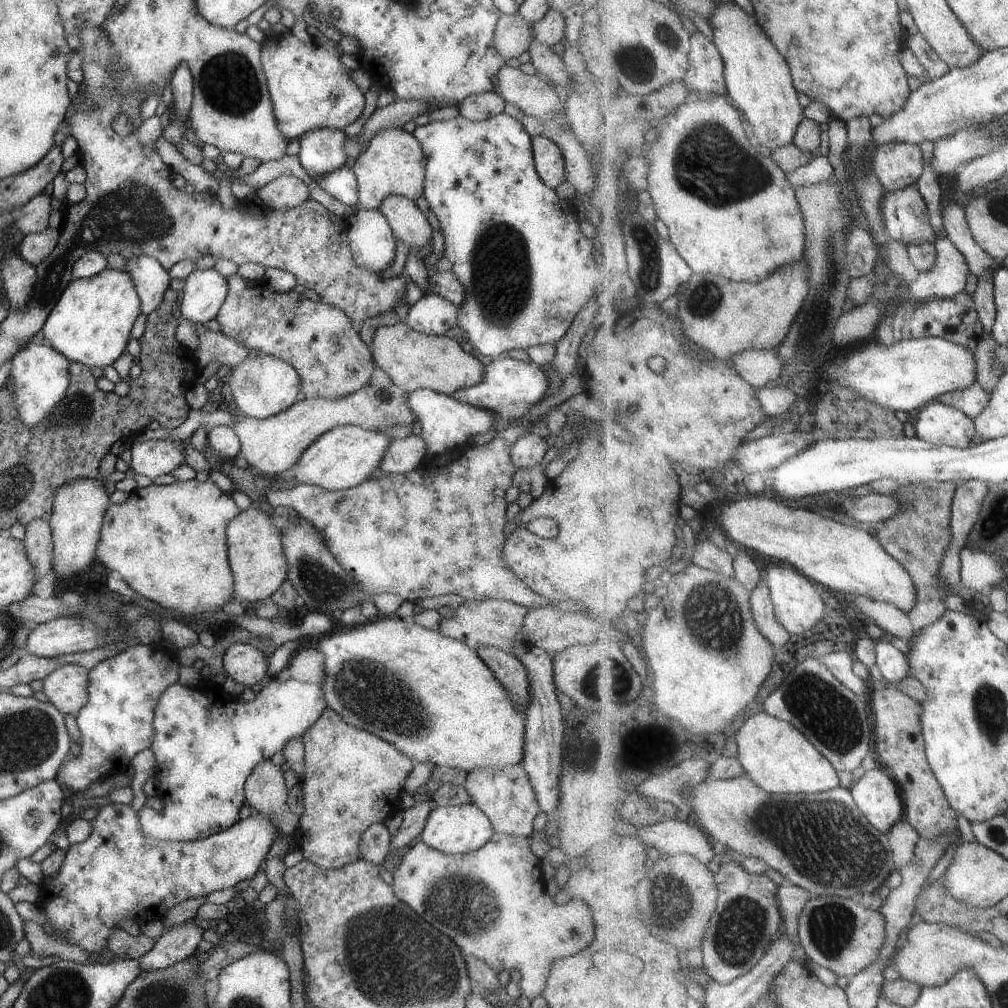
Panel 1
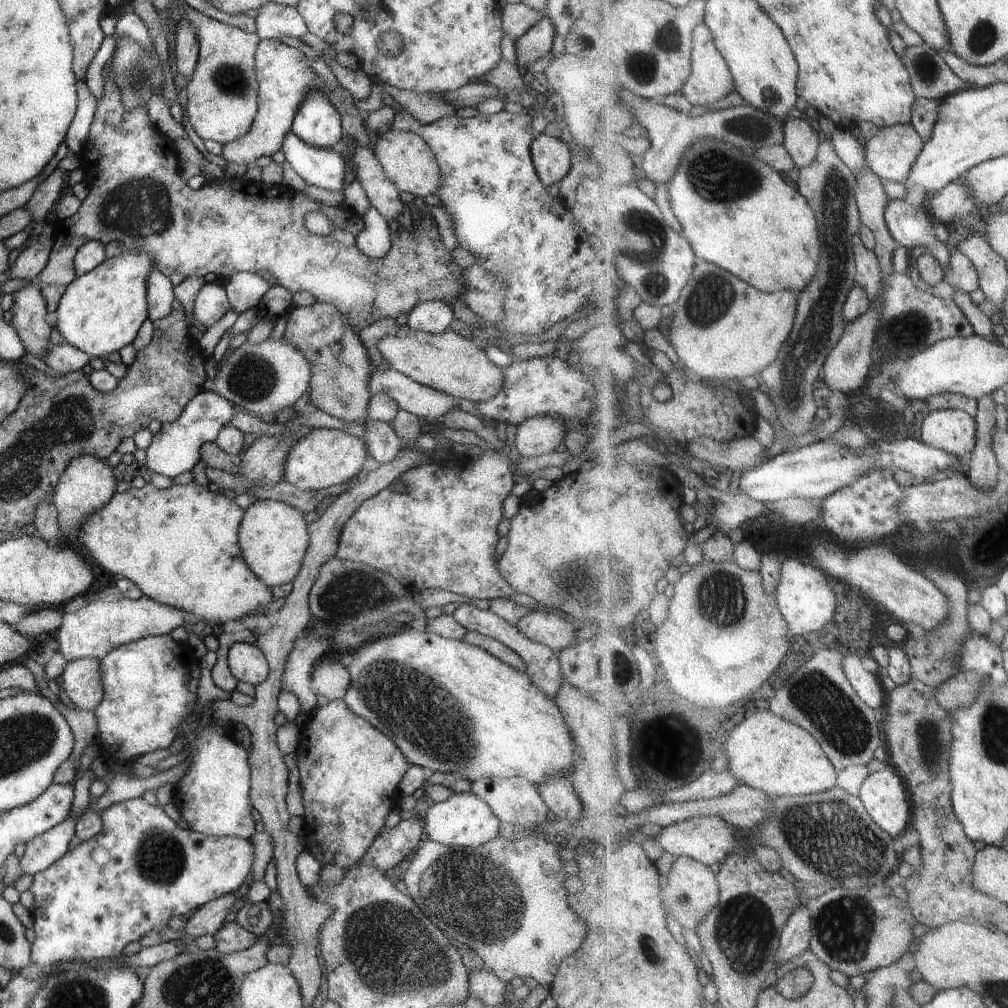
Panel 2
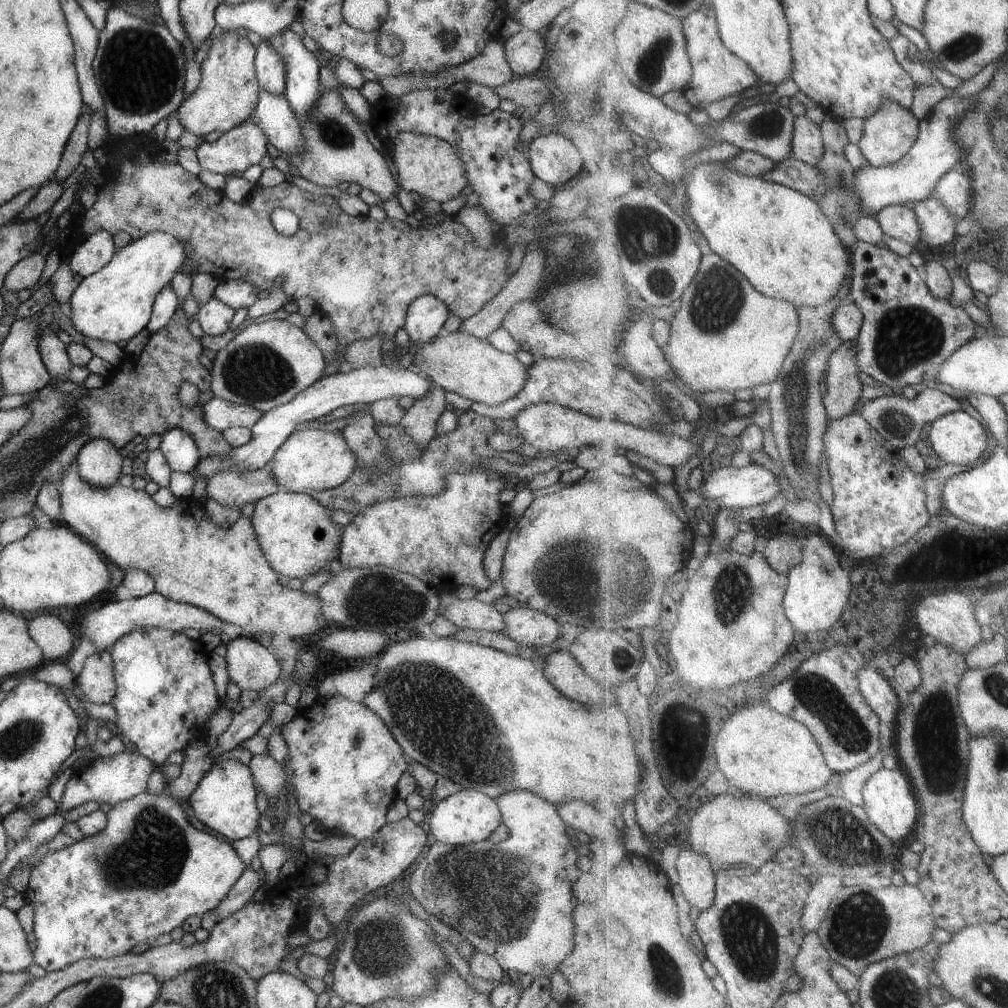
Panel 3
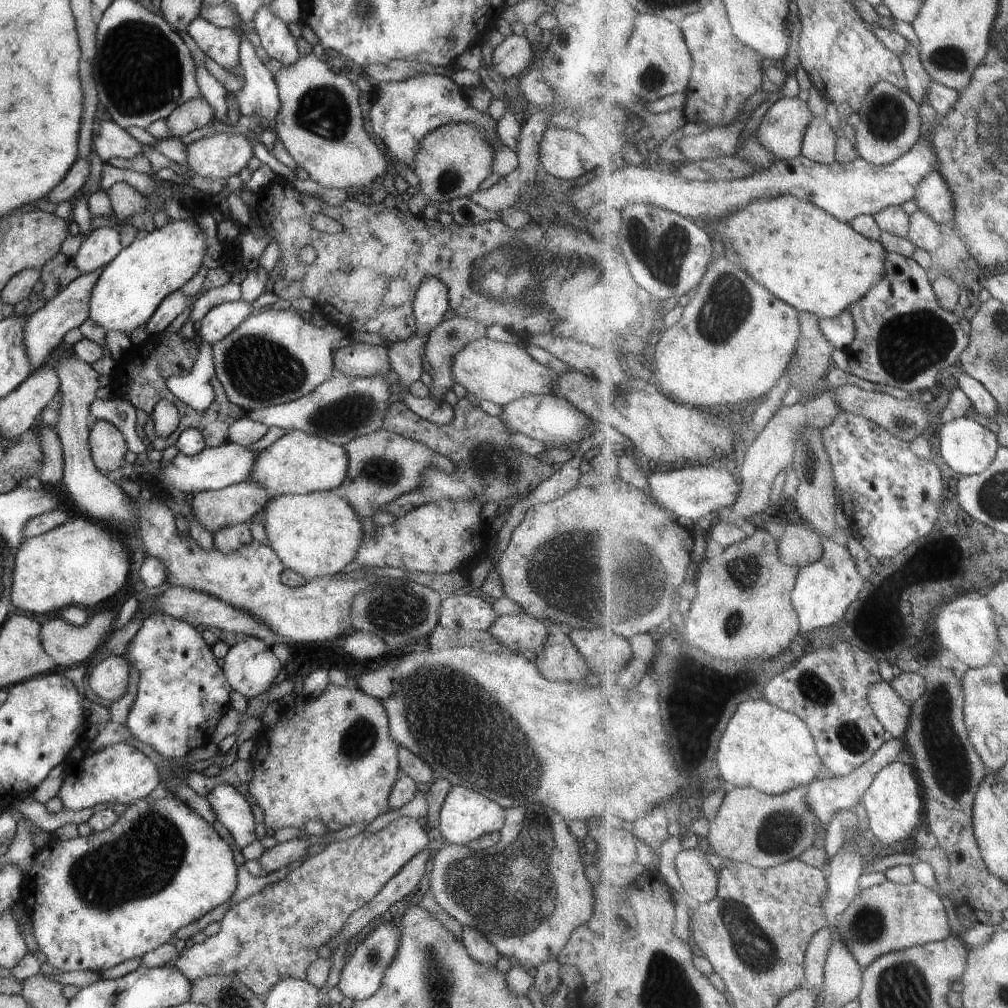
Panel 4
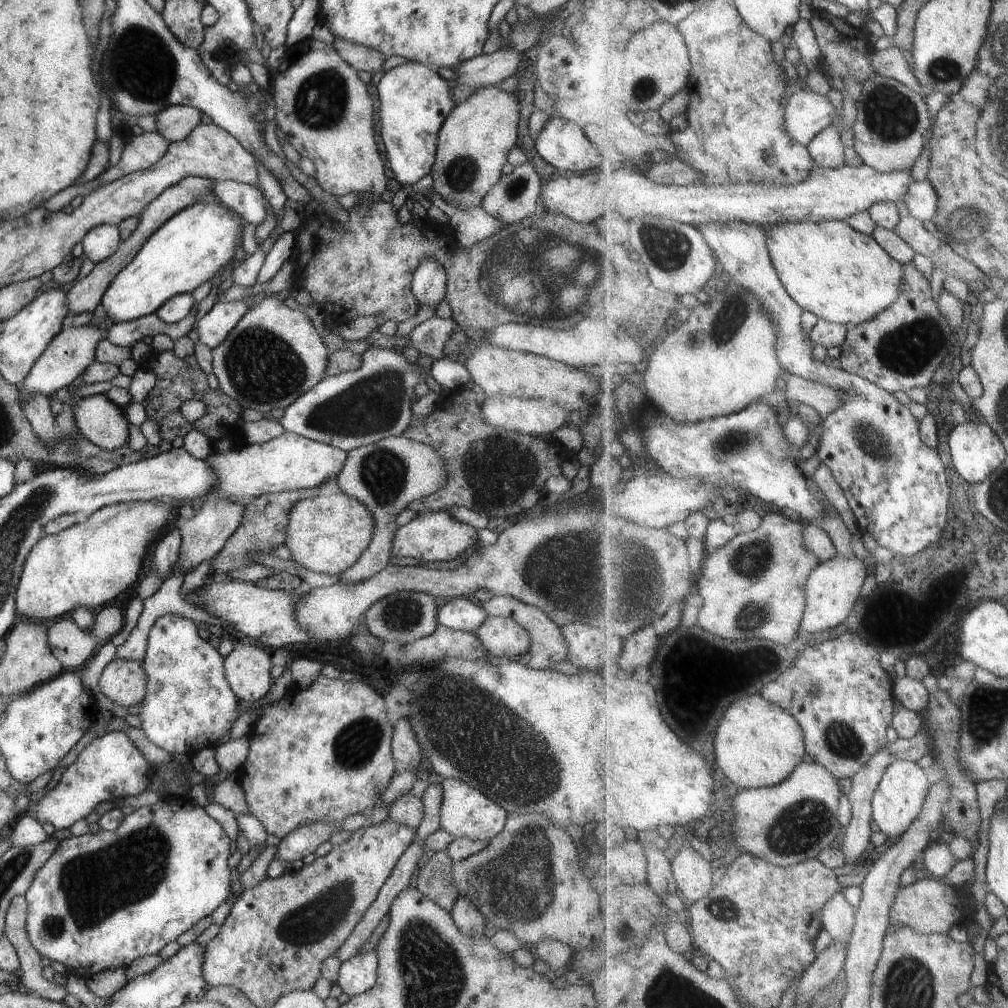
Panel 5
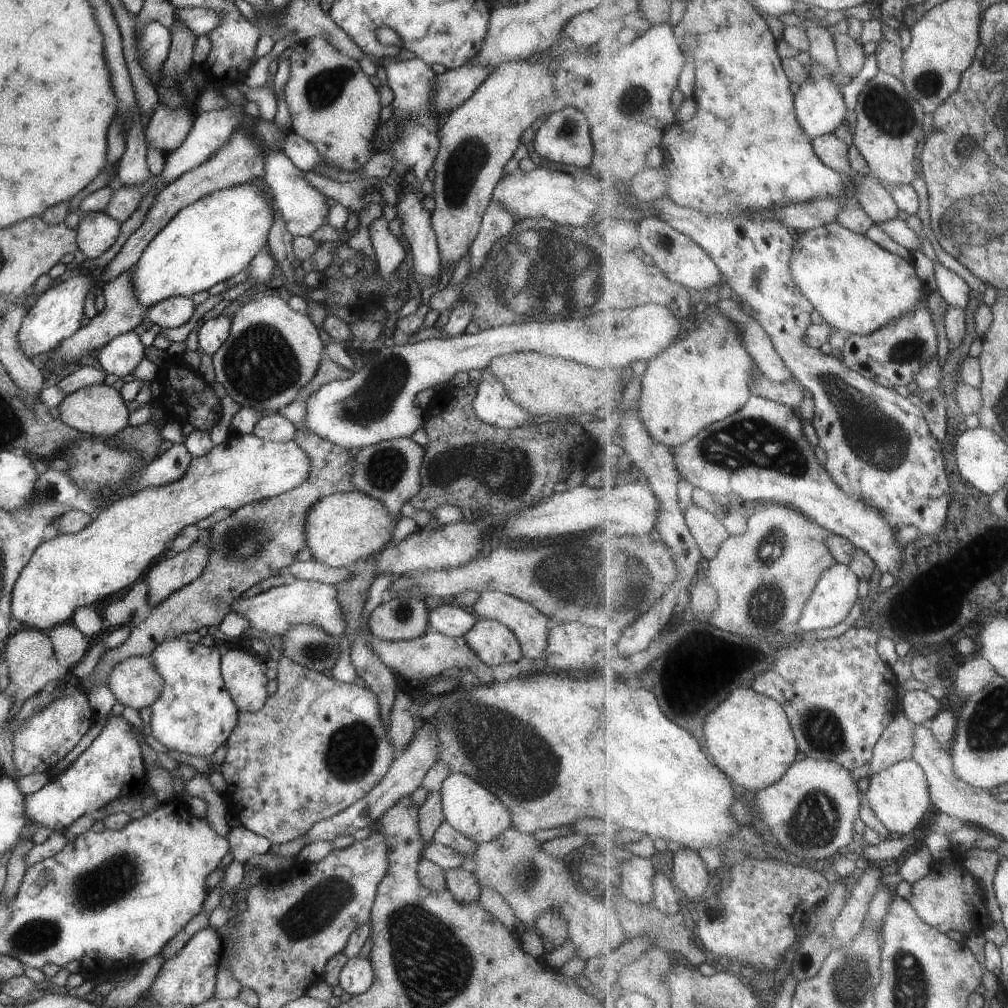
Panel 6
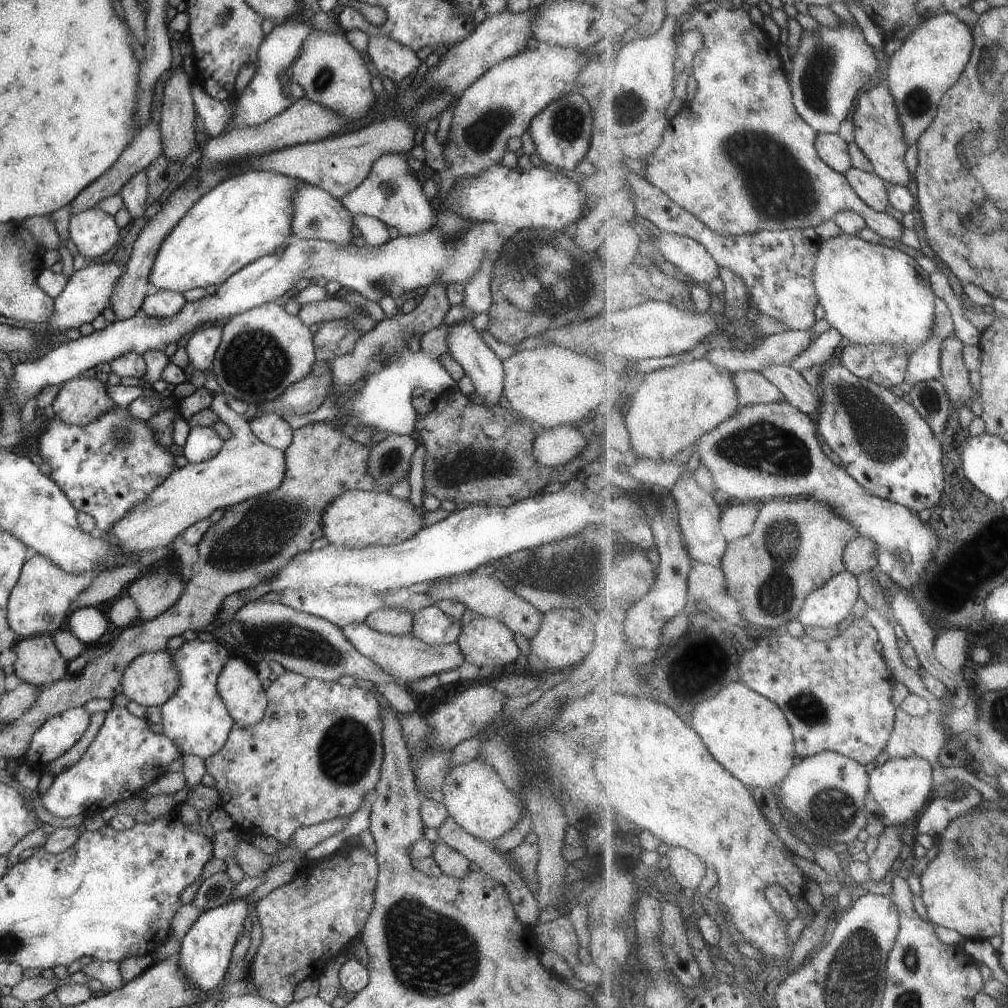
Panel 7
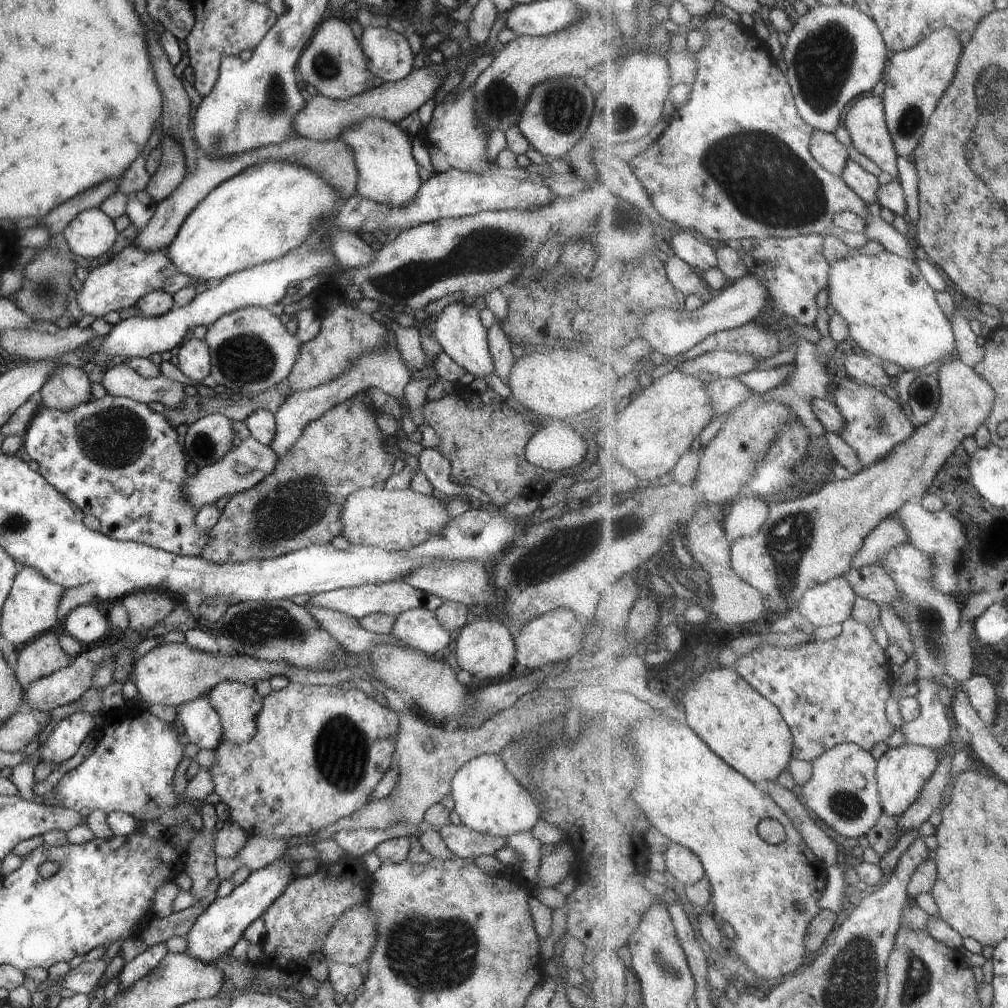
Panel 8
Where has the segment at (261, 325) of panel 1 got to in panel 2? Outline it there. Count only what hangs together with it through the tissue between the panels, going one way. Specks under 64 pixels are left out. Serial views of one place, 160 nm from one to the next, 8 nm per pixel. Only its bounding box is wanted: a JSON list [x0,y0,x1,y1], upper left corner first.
[282,301,372,424]

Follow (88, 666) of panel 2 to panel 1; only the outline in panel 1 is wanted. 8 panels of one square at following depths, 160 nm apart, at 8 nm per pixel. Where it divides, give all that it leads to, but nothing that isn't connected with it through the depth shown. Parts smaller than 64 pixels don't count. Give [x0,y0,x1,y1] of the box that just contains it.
[41,664,87,716]

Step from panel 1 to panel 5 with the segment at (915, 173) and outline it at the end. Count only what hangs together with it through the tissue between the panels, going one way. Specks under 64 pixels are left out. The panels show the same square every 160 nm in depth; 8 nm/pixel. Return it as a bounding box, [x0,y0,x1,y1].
[850,73,933,173]

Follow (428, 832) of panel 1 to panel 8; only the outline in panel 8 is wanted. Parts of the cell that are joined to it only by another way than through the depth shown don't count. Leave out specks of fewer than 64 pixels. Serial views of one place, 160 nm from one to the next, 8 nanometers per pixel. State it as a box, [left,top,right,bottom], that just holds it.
[450,753,539,838]

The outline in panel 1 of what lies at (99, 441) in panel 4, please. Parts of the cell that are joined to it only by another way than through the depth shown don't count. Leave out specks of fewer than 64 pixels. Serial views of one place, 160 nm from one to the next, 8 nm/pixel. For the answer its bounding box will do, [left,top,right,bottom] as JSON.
[48,477,109,579]

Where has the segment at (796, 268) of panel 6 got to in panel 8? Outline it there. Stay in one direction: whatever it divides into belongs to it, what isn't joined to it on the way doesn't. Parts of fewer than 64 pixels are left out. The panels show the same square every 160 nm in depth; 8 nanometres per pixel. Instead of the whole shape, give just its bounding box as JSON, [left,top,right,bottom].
[827,249,958,374]

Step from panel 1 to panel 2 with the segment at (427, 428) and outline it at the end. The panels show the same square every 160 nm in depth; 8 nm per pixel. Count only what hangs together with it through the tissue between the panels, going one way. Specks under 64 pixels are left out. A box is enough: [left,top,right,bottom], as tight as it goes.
[368,368,459,421]

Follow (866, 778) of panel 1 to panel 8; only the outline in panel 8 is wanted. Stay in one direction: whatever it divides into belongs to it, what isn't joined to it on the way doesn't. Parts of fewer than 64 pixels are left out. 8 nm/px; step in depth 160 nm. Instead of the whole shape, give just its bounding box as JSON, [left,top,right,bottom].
[877,745,939,817]

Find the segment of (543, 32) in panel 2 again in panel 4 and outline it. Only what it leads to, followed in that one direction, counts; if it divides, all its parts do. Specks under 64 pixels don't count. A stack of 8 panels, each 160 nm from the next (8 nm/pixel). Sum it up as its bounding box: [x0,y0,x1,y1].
[491,35,533,79]

